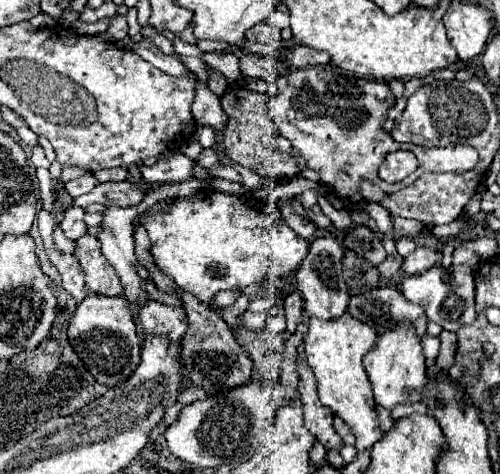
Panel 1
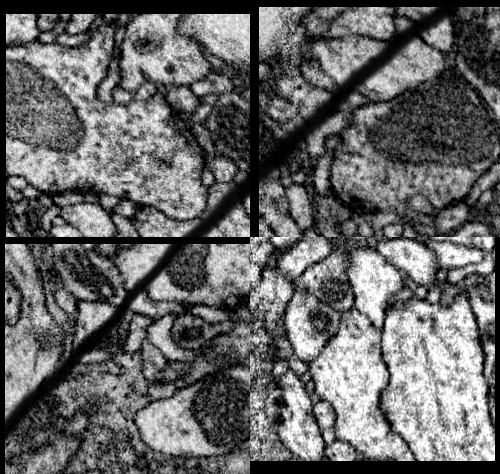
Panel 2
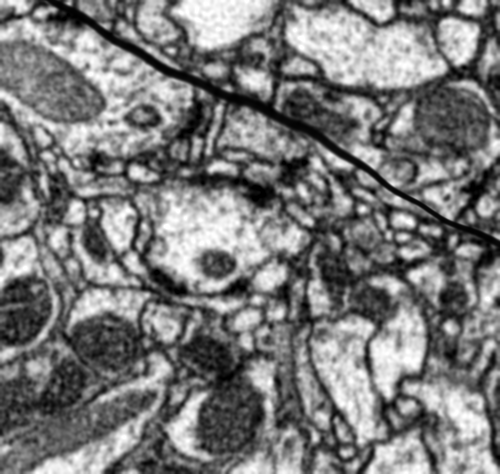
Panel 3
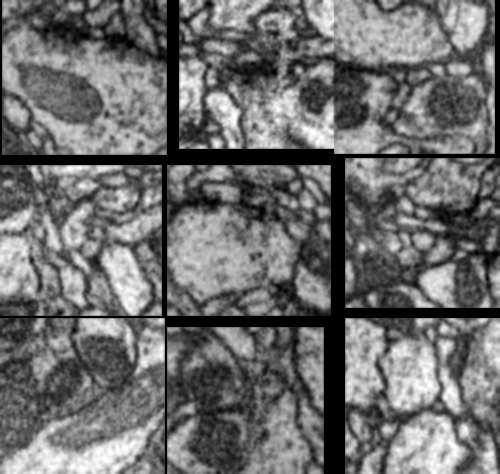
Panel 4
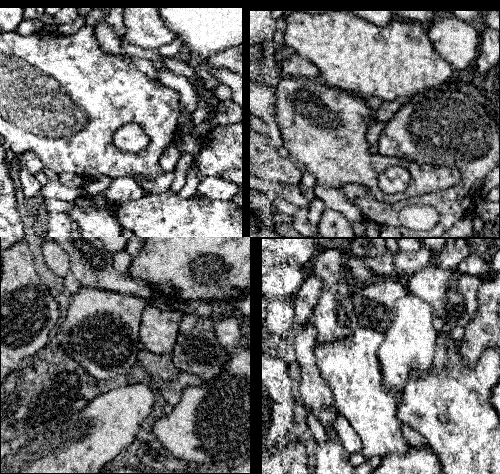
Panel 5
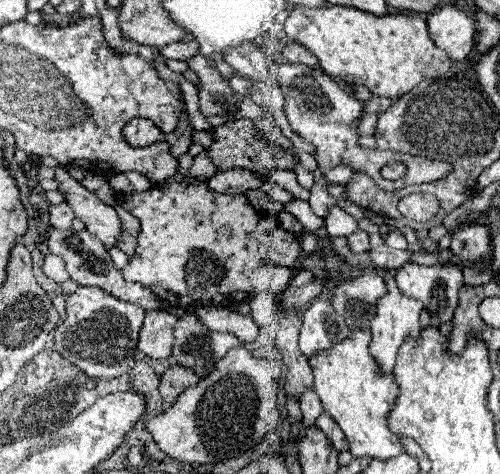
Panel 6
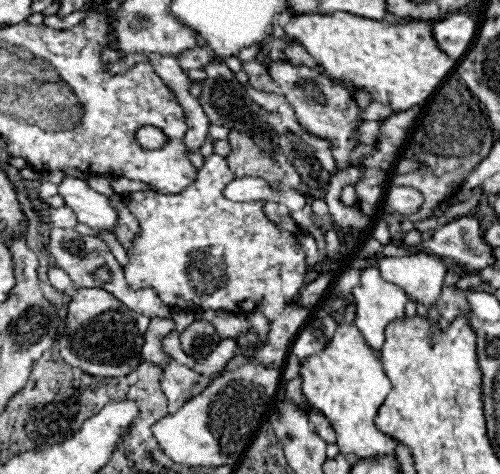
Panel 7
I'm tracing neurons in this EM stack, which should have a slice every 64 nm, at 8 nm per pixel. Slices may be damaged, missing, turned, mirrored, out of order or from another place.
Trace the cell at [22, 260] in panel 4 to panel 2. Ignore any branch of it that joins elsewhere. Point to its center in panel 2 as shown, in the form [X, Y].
[25, 356]

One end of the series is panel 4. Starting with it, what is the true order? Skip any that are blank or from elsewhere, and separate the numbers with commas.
4, 1, 3, 5, 6, 7, 2

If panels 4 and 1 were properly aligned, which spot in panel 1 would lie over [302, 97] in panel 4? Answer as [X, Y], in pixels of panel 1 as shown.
[290, 107]

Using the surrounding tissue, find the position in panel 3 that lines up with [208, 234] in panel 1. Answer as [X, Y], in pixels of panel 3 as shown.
[212, 226]

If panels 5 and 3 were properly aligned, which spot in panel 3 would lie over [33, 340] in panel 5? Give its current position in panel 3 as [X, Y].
[36, 337]

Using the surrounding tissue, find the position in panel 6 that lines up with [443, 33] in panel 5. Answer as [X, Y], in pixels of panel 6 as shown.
[445, 22]

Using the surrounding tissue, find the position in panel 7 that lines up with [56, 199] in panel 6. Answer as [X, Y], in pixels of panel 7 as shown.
[63, 203]

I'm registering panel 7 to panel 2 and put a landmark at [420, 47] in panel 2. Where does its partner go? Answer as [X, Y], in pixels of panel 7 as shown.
[439, 61]

